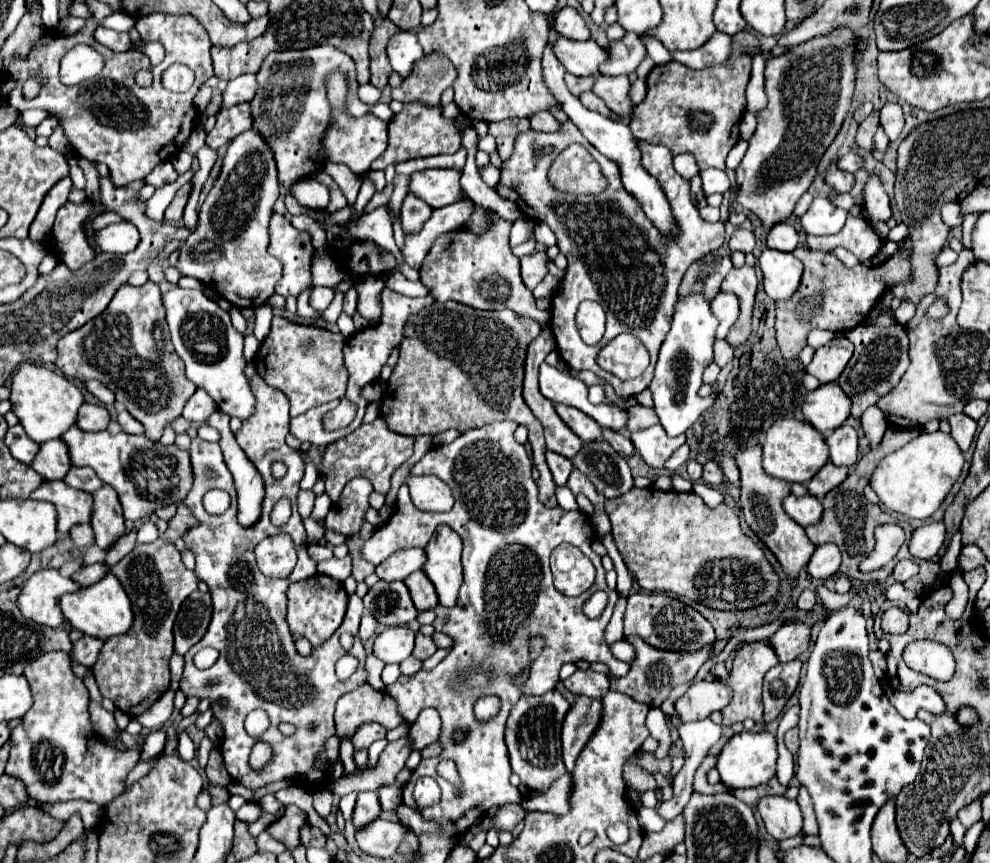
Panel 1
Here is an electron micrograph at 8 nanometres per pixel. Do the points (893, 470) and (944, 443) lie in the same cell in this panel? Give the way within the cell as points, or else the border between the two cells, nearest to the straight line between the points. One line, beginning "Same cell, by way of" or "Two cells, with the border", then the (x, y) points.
Same cell, by way of (923, 464)

